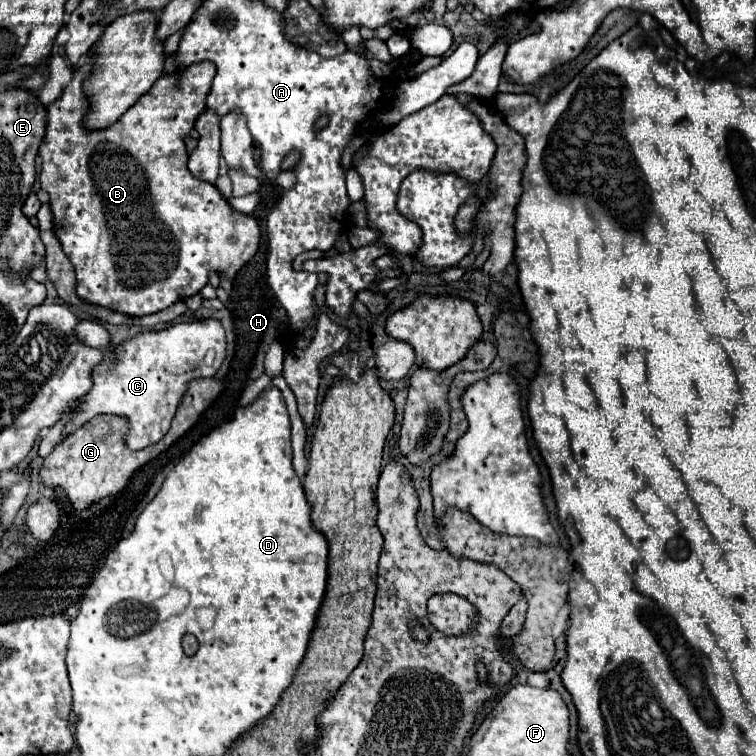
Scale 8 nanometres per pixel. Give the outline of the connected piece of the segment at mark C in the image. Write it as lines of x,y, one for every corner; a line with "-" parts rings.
206,318
180,322
158,332
144,332
116,346
118,364
114,366
112,350
106,360
94,368
94,386
80,402
76,418
66,426
66,434
94,418
96,414
120,414
128,418
130,434
126,442
132,450
142,450
164,438
174,418
176,406
194,378
214,376
226,358
226,332
220,320

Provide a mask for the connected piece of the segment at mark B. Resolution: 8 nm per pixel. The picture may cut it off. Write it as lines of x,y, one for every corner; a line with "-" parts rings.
88,52
84,64
74,70
72,82
64,88
62,96
48,106
48,126
40,146
42,170
38,178
42,190
50,194
54,234
76,270
78,298
112,312
140,318
198,294
208,284
210,270
234,278
256,254
260,228
252,216
232,210
216,186
196,180
186,166
188,152
184,140
194,128
198,114
206,110
206,94
216,74
212,62
190,64
184,70
160,76
156,86
140,96
114,126
110,124
100,130
88,130
84,122
92,110
84,94
84,80
92,74
92,68
94,54

